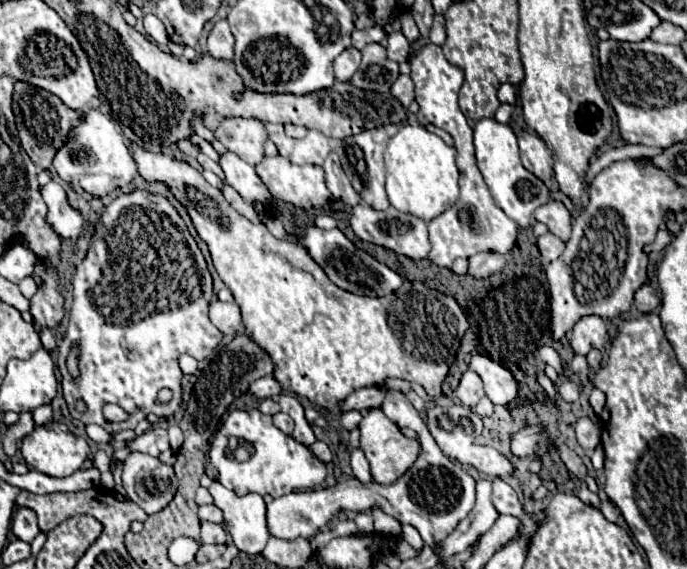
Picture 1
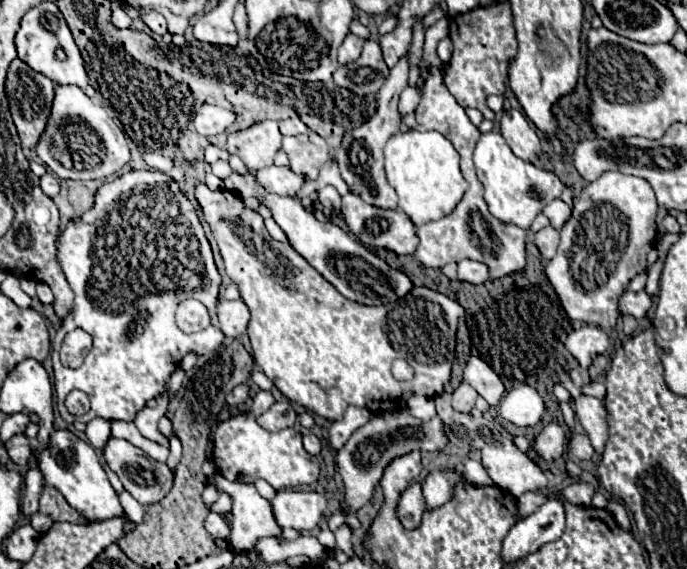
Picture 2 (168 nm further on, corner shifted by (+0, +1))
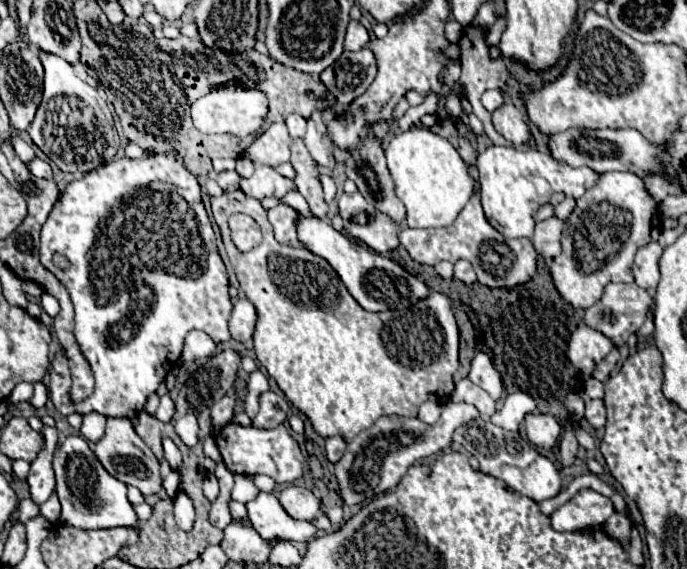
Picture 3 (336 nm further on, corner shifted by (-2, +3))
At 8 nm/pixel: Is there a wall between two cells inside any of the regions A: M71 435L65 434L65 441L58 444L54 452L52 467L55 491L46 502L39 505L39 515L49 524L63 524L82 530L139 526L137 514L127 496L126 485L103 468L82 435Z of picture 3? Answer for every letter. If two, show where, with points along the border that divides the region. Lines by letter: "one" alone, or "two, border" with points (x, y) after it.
A: two, border (55, 491), (60, 503), (59, 520), (61, 523)

